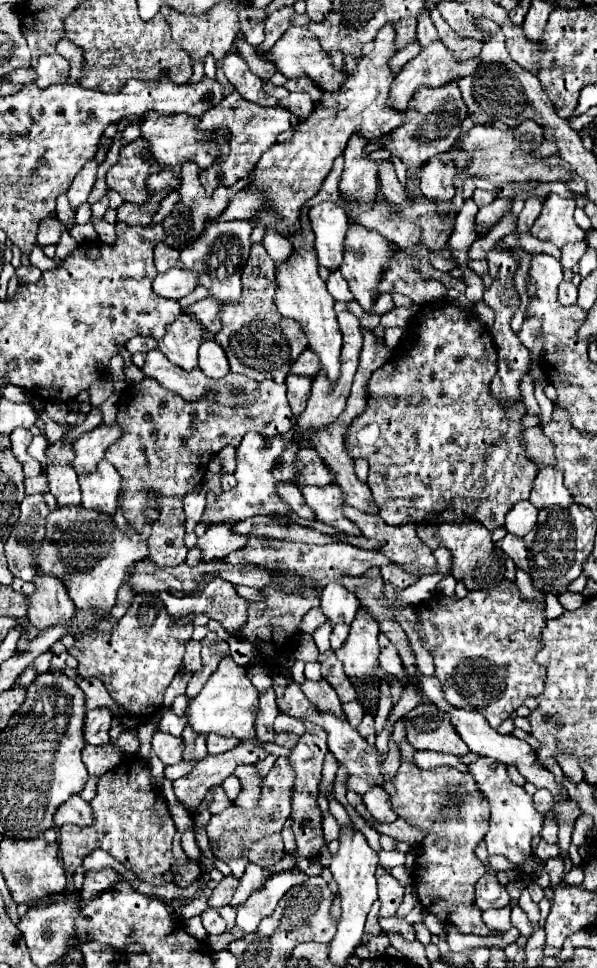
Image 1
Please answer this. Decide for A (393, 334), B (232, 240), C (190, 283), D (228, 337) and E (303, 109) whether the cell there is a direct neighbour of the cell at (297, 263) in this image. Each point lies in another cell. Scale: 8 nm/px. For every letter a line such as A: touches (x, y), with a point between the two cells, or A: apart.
A: apart
B: apart
C: apart
D: touches (283, 315)
E: apart

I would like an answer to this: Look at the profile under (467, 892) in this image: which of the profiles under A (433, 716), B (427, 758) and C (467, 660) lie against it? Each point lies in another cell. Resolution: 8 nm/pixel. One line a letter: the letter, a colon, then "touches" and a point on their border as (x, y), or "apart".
A: touches (410, 743)
B: touches (434, 767)
C: apart

